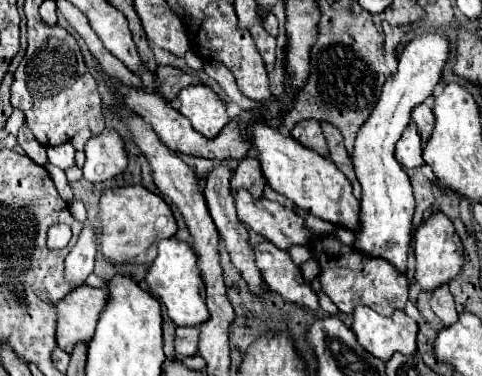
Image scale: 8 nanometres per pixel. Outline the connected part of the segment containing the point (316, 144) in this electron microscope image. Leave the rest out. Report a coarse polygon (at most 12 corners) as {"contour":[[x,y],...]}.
{"contour":[[301,120],[291,136],[327,156],[327,142],[317,120]]}

